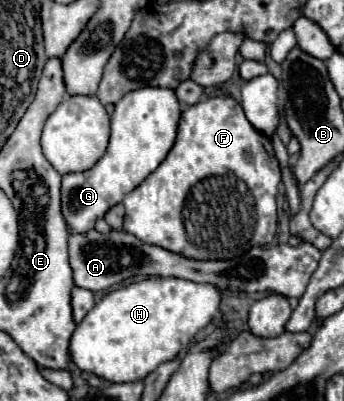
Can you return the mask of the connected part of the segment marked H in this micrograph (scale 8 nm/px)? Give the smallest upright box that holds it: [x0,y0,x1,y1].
[69,277,219,383]

